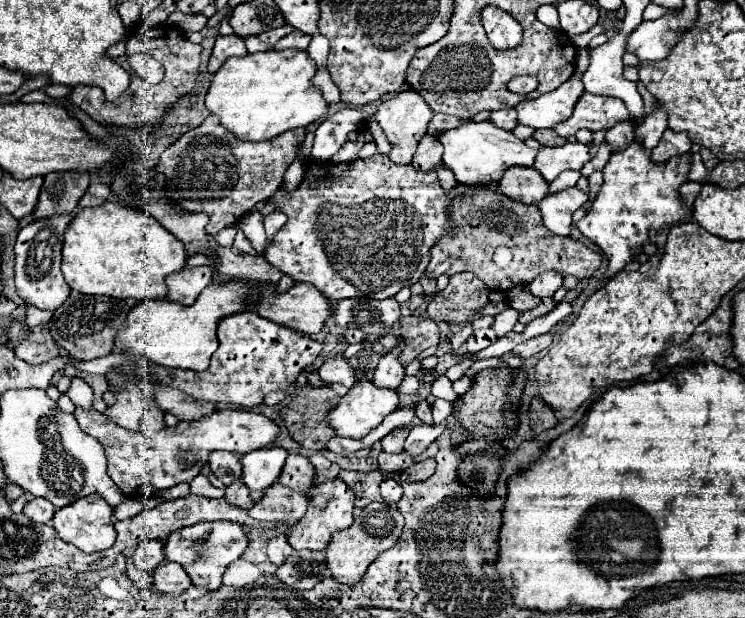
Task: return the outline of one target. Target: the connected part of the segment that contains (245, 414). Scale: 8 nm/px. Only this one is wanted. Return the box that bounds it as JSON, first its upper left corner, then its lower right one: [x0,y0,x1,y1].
[75,409,281,497]

